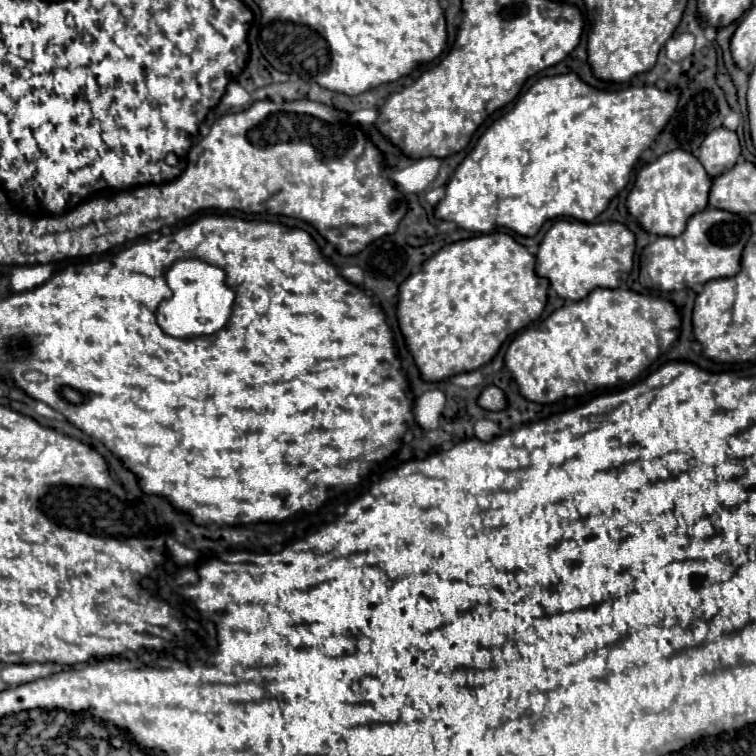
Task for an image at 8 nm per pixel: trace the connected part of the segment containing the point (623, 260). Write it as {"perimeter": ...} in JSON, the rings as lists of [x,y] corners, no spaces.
{"perimeter":[[[558,220],[542,238],[534,272],[550,280],[550,288],[564,300],[582,300],[594,288],[618,288],[630,274],[634,260],[634,234],[620,222],[584,224]]]}

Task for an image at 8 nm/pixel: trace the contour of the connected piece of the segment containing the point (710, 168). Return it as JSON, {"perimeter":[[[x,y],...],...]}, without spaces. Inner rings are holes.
{"perimeter":[[[716,128],[700,144],[698,160],[710,178],[720,176],[722,172],[730,170],[738,158],[740,158],[740,142],[738,142],[736,132],[732,130]]]}

